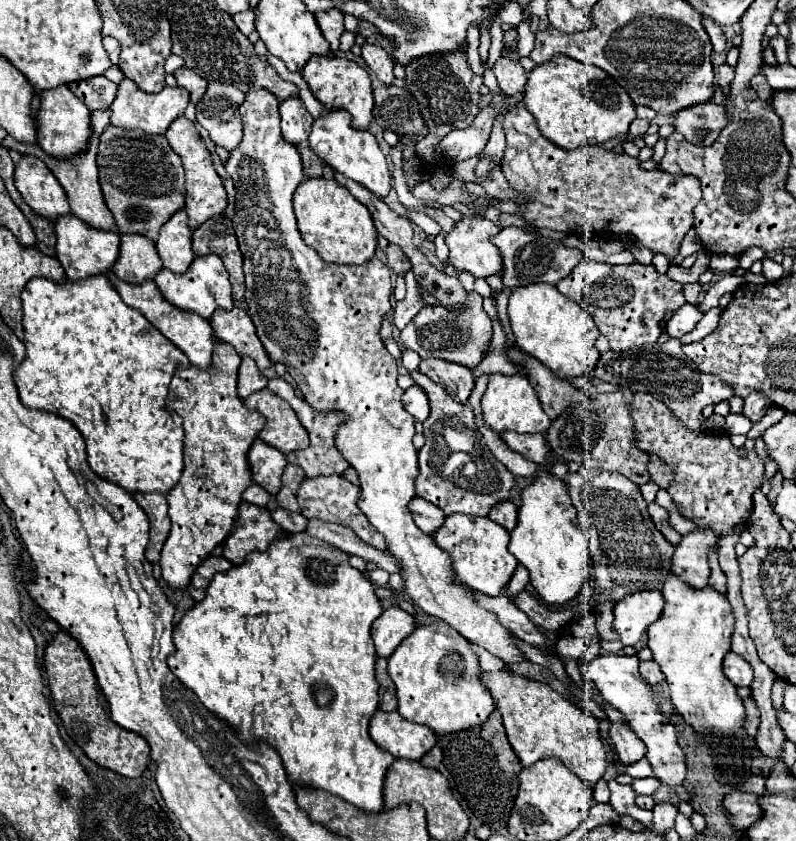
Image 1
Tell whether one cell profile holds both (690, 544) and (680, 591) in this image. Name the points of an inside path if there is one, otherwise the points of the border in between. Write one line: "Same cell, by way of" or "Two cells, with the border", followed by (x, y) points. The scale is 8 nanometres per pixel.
Two cells, with the border (671, 573), (677, 576), (677, 578), (684, 580), (685, 582), (687, 582), (687, 584), (690, 584), (692, 587), (698, 589), (707, 587), (708, 585)

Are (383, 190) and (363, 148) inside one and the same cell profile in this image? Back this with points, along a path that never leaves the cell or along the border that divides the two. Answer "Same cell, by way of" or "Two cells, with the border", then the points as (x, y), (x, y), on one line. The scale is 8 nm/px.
Same cell, by way of (376, 173)

